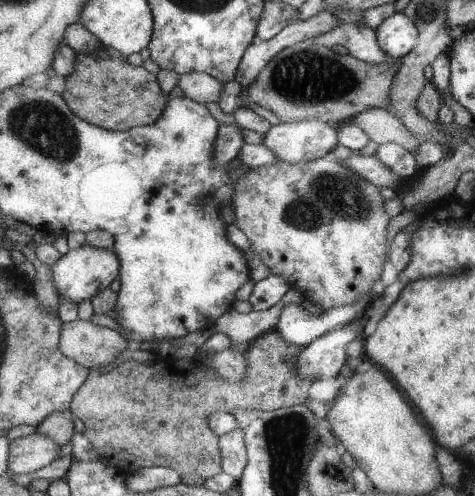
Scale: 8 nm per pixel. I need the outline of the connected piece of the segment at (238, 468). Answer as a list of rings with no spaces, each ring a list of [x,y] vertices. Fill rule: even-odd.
[[[237,426],[233,432],[223,434],[220,437],[222,448],[223,471],[229,476],[240,479],[249,466],[249,454],[247,452],[246,433],[241,426]]]

